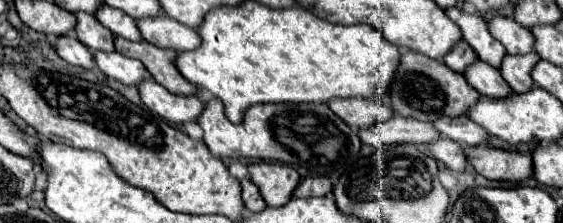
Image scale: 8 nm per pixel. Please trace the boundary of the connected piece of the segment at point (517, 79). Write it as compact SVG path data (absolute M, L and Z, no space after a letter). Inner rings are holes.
M528 53L528 55L506 55L502 65L500 65L500 73L502 77L508 81L508 85L512 87L514 93L526 93L534 87L532 81L532 69L534 65L540 61L538 53Z

